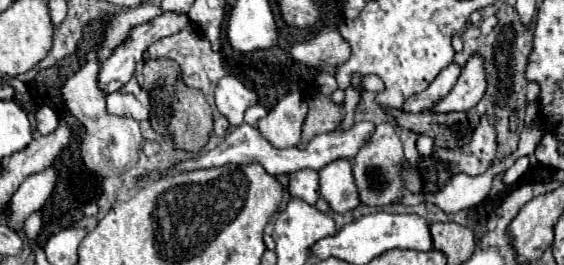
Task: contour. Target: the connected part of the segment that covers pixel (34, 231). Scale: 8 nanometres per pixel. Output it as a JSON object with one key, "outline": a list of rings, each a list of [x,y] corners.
{"outline":[[[38,210],[38,212],[34,212],[28,220],[26,220],[26,224],[24,224],[24,232],[26,232],[26,238],[31,248],[36,244],[36,236],[38,236],[38,232],[40,232],[40,228],[42,228],[42,210]]]}

